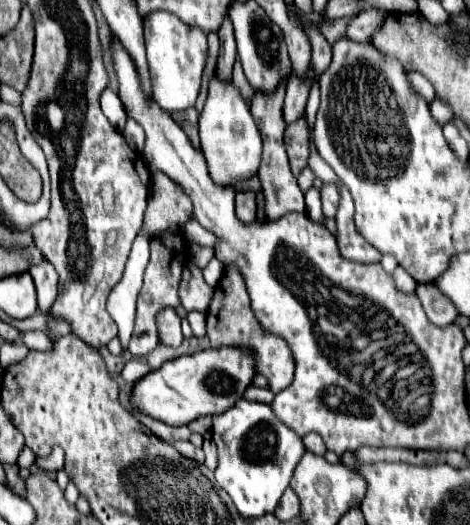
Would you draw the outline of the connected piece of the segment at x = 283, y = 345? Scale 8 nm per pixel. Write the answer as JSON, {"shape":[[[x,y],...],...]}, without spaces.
{"shape":[[[227,266],[223,278],[215,286],[215,294],[213,294],[213,300],[207,310],[207,336],[209,336],[213,348],[219,348],[219,346],[249,346],[249,348],[253,348],[259,354],[259,374],[267,376],[269,386],[275,394],[291,384],[295,366],[293,366],[293,354],[289,350],[289,344],[281,336],[277,336],[277,334],[273,336],[271,332],[261,328],[259,320],[255,318],[255,314],[251,310],[245,280],[241,278],[241,272],[235,266]]]}

